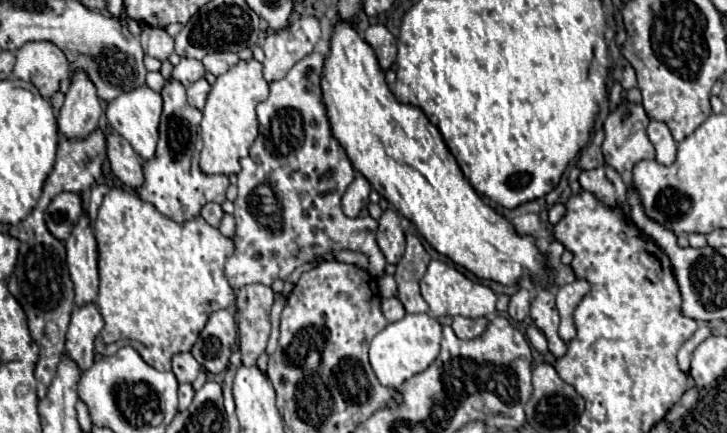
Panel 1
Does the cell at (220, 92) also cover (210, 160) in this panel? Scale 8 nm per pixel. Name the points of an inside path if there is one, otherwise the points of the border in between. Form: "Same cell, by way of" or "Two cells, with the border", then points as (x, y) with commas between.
Same cell, by way of (213, 145), (209, 159)

